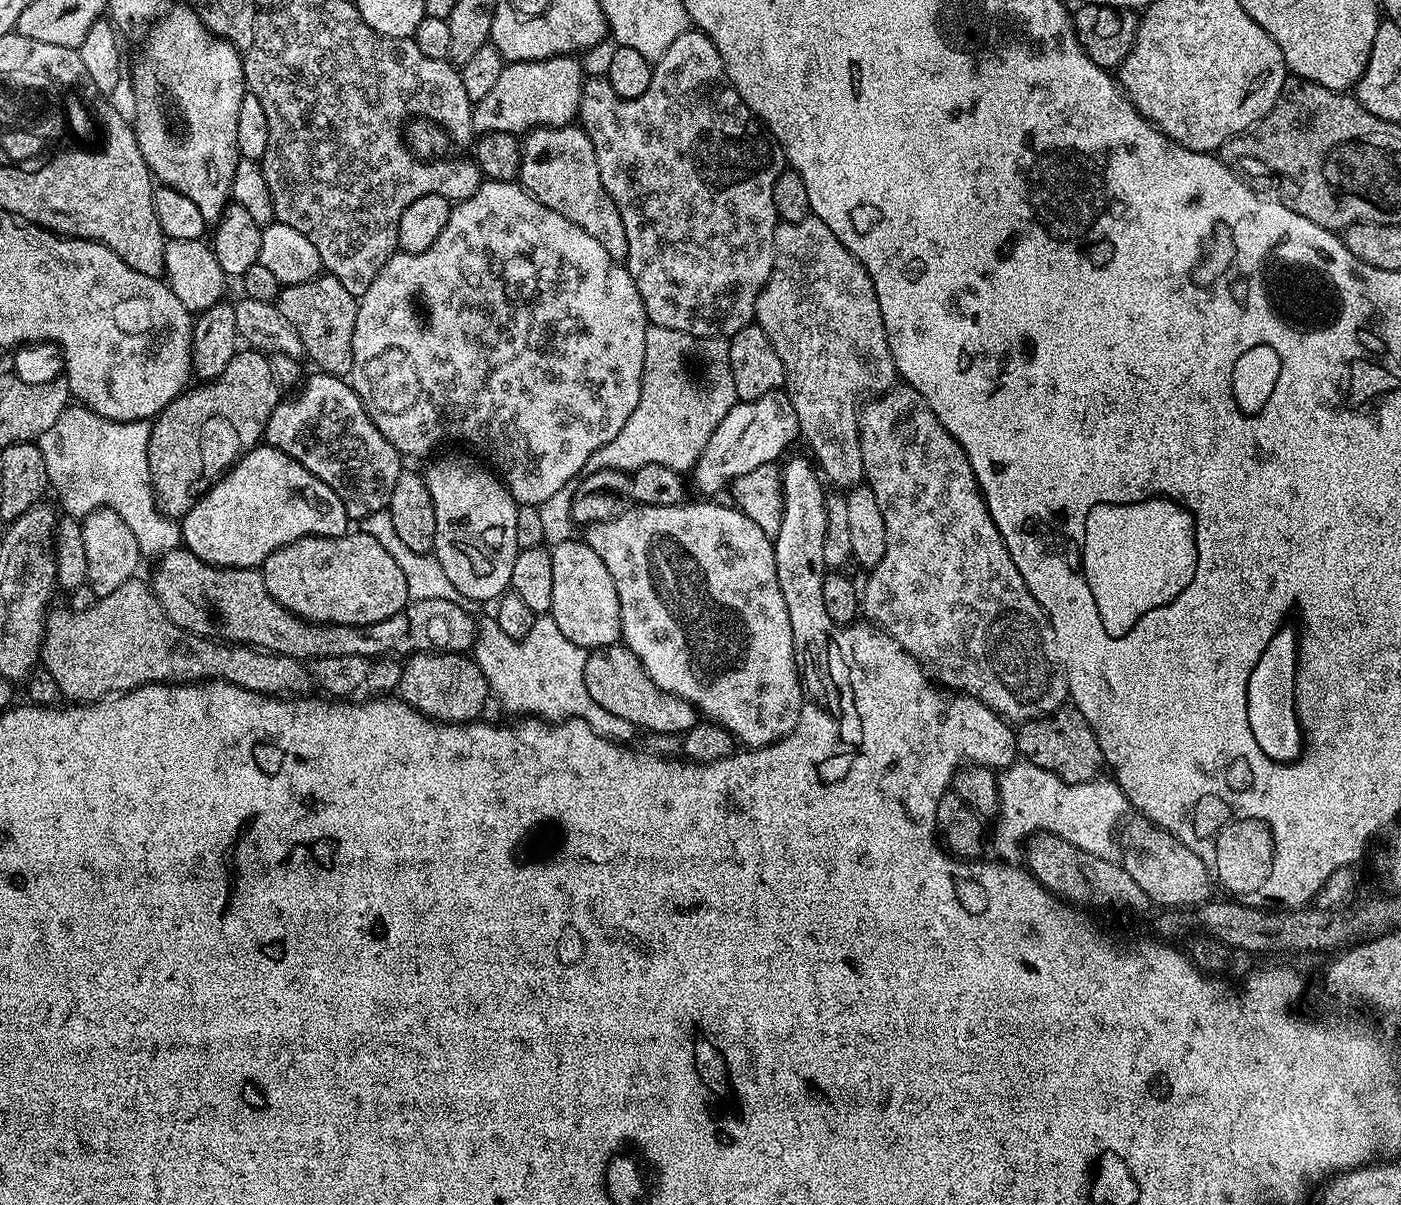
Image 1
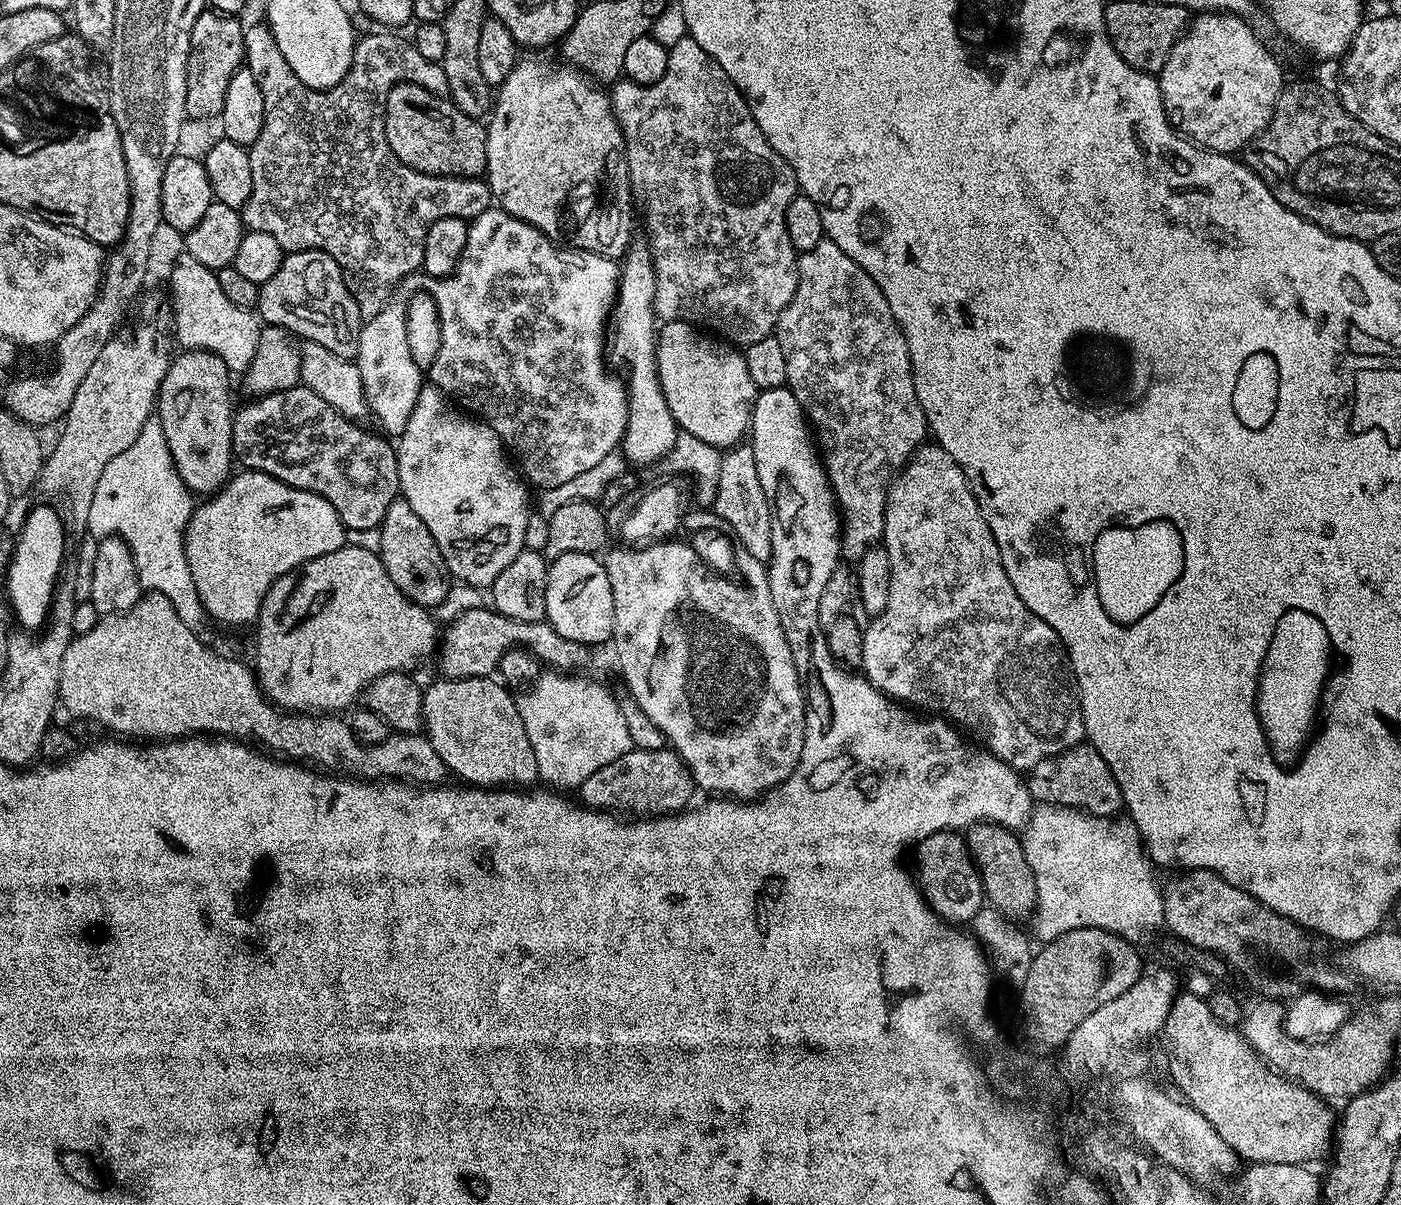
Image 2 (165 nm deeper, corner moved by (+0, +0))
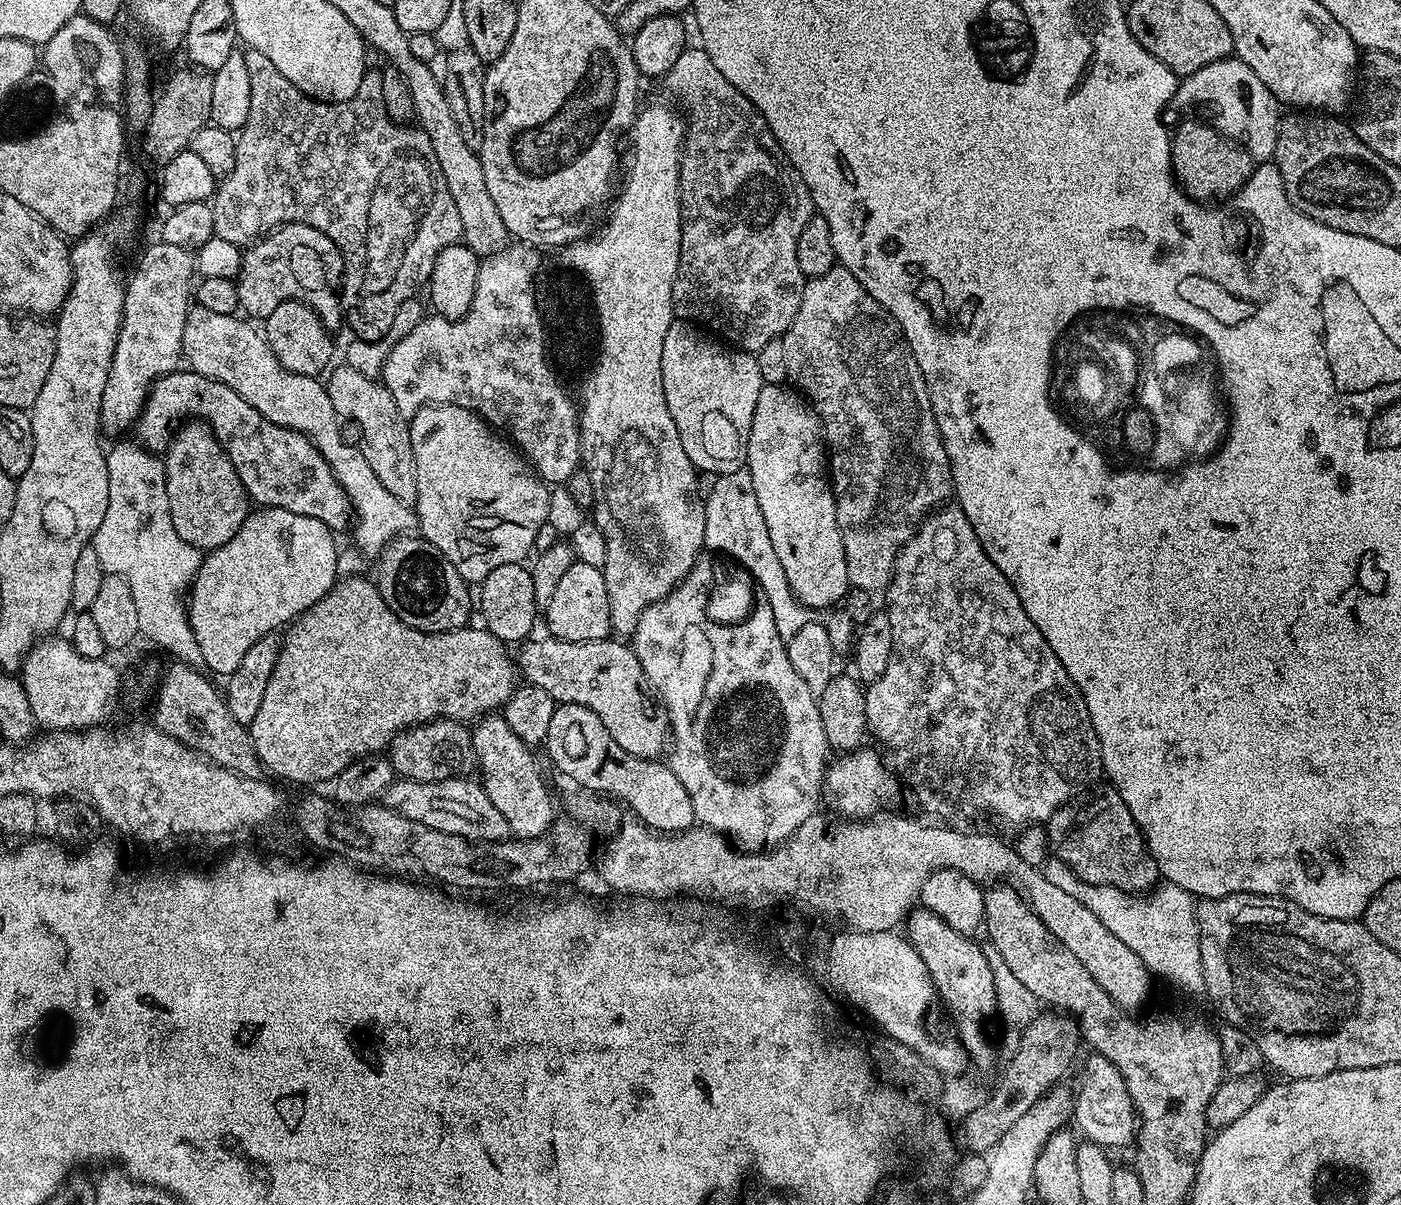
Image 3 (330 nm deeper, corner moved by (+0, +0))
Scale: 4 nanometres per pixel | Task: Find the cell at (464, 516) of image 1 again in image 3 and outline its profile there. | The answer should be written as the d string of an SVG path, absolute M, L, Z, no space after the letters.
M424 404L410 418L408 429L410 430L410 442L412 443L414 466L416 467L414 511L418 521L419 535L423 536L425 540L429 540L452 563L454 570L458 570L461 578L469 582L484 580L486 574L490 574L490 570L498 570L498 566L521 563L525 559L523 556L527 552L533 551L534 538L538 538L538 530L542 530L542 526L548 522L549 485L536 475L532 465L503 435L493 431L483 416L477 416L469 408L454 406L453 404Z

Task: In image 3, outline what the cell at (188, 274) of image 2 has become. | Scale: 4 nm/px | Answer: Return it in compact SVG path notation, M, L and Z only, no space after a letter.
M192 306L188 310L182 346L183 359L191 371L226 382L226 386L230 386L234 394L246 398L262 418L283 428L292 428L312 441L352 503L354 532L356 528L354 544L365 557L379 557L385 546L407 529L404 528L407 524L417 523L415 511L378 482L378 476L370 470L370 462L366 462L359 447L352 445L351 448L344 441L340 433L342 421L330 402L327 387L315 376L294 374L281 368L278 358L274 358L274 350L270 350L255 323L239 315L210 314L199 306Z

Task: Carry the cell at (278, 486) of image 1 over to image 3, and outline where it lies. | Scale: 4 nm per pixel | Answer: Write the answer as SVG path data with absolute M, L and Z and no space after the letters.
M263 506L249 511L238 534L234 534L230 542L211 549L201 559L200 569L186 597L188 621L194 630L198 650L202 650L204 668L208 672L217 672L221 678L231 676L234 670L238 670L246 650L250 650L254 642L291 625L307 608L317 604L338 579L335 570L338 553L336 540L334 533L318 522L318 518L306 518L306 514Z

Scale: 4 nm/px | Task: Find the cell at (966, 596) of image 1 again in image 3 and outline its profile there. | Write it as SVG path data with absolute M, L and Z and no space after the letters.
M959 506L941 507L933 511L917 528L916 532L900 548L896 565L892 571L892 582L886 589L888 605L886 611L890 618L892 631L892 653L890 662L886 662L886 672L879 680L867 685L866 722L868 732L877 740L875 743L882 749L882 759L889 769L916 795L920 808L932 816L941 816L941 821L952 822L955 816L972 816L975 812L985 812L1004 824L1013 824L1016 830L1029 826L1043 825L1059 808L1071 805L1079 792L1084 792L1096 779L1101 779L1100 743L1098 734L1090 722L1090 714L1078 686L1066 674L1066 666L1058 662L1054 650L1050 650L1050 642L1042 638L1042 630L1030 622L1014 586L990 562L986 550L982 550L982 542L978 542L978 534L974 534L974 526L970 526L970 518Z

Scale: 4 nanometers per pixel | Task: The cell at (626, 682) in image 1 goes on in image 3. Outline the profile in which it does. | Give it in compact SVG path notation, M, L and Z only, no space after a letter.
M576 703L559 704L550 721L546 749L548 748L548 756L560 773L586 788L584 790L621 800L632 811L629 813L635 819L654 832L675 834L684 832L697 823L690 794L686 794L686 786L678 782L674 770L667 763L660 764L659 759L628 756L621 748L608 744L606 747L590 746L600 736L598 732L580 732L580 716L582 717L582 710Z

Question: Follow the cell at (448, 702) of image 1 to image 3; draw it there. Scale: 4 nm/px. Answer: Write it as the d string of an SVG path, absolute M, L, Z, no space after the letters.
M489 714L481 717L473 727L472 733L472 748L475 750L476 763L478 772L481 772L480 777L481 787L490 798L490 802L494 804L502 816L506 819L509 831L517 839L541 839L552 826L555 821L554 810L550 796L546 790L543 778L540 776L540 770L536 764L536 760L531 752L529 745L522 742L514 730L507 726L503 715Z

